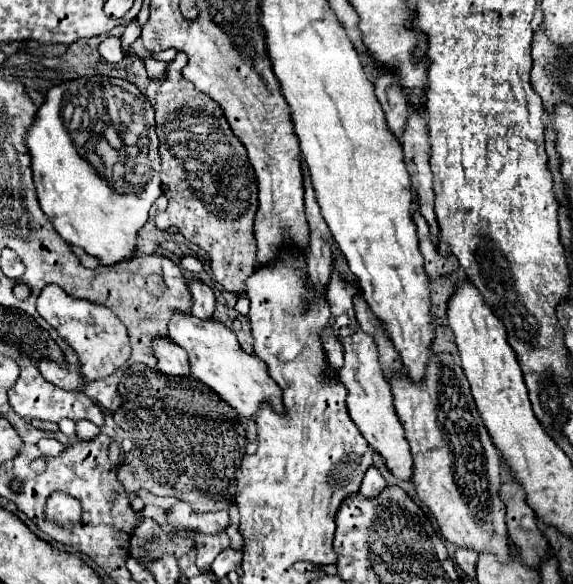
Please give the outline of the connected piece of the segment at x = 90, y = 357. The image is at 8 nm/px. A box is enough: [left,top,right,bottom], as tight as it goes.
[37,285,131,381]

